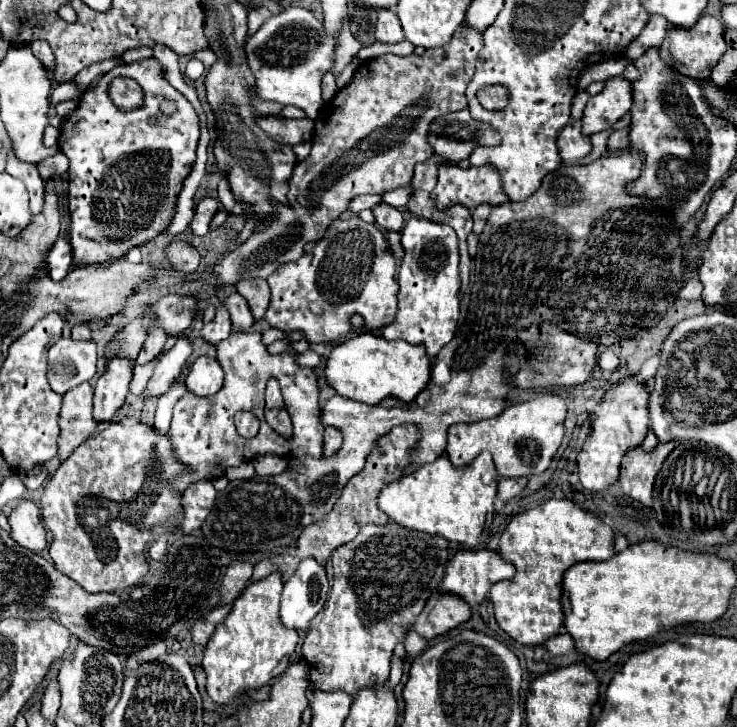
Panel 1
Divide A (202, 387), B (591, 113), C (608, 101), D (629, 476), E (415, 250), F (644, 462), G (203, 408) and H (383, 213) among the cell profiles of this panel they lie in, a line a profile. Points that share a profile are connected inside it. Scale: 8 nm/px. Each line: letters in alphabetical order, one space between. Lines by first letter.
A
B C
D F
E
G
H

